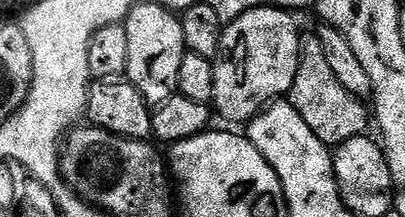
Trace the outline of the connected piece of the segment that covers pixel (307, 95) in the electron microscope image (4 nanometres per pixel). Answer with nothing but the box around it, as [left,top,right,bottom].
[286,33,369,148]

